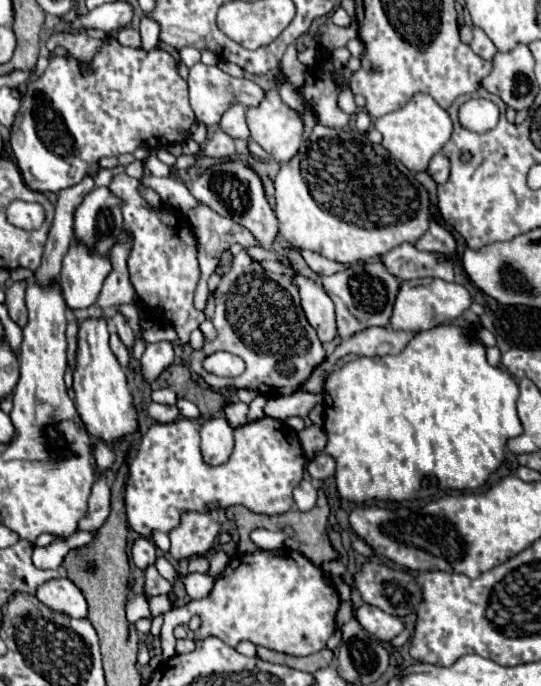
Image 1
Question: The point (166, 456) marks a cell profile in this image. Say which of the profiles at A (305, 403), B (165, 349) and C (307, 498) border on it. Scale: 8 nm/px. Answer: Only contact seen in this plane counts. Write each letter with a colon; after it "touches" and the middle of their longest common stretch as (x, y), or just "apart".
A: touches (275, 418)
B: apart
C: touches (293, 490)

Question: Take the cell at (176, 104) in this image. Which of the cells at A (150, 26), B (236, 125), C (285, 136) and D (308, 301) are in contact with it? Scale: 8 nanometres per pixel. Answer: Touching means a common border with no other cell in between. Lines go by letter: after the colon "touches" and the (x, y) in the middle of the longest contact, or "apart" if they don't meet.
A: touches (148, 49)
B: apart
C: apart
D: apart

